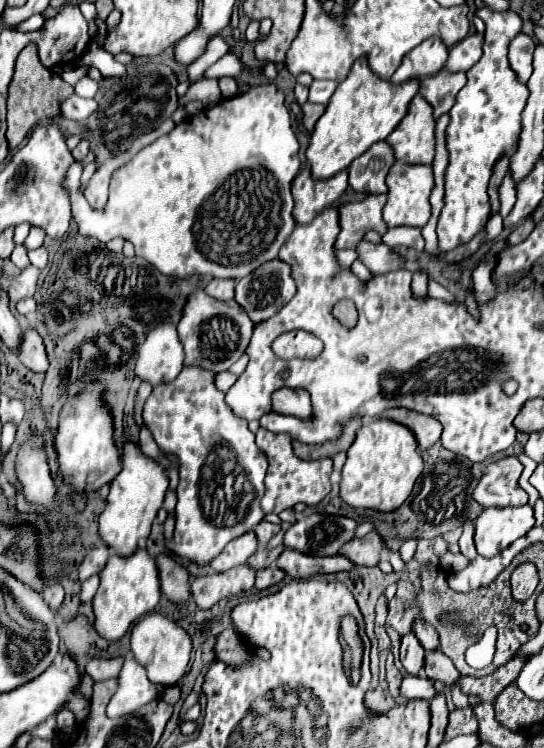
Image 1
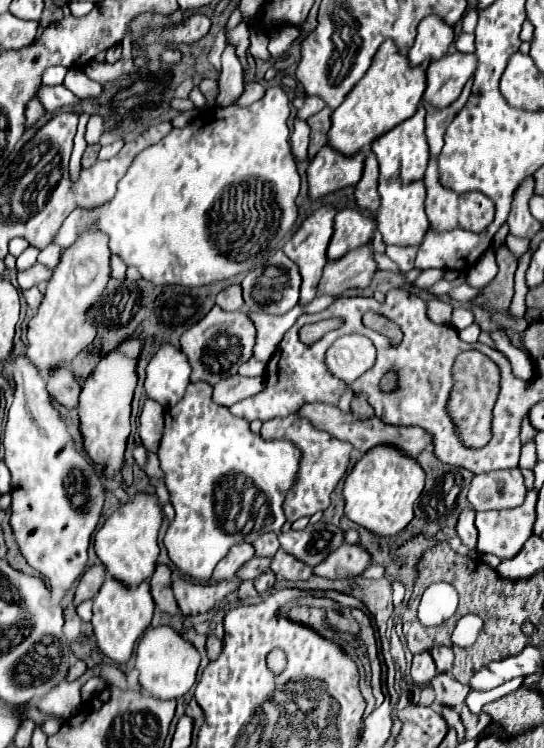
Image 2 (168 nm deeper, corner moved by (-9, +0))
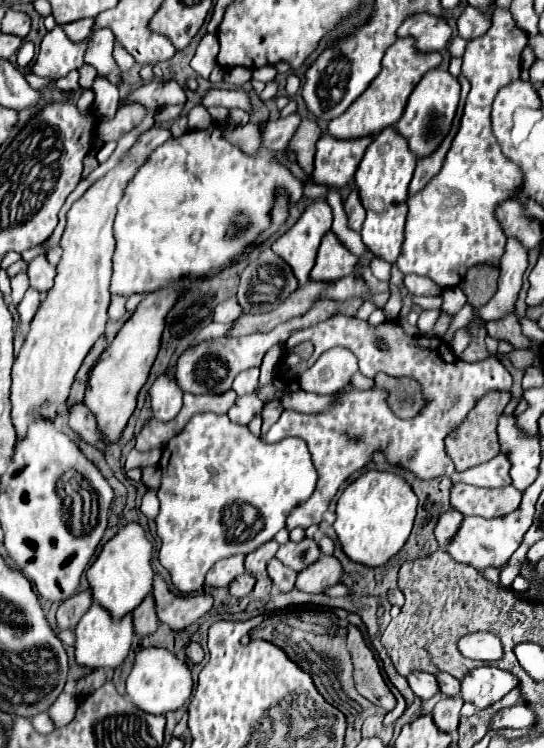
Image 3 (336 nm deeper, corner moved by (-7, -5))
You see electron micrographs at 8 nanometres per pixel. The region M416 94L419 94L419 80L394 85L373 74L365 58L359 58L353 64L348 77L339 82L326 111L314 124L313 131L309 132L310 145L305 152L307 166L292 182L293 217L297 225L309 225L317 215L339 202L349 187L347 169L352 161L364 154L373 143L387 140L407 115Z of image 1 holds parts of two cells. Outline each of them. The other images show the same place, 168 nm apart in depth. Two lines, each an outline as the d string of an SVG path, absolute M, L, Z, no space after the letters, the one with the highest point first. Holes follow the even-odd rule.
M359 58L351 67L348 77L339 82L326 111L314 124L313 131L309 132L310 145L305 155L312 178L323 180L334 177L340 171L347 170L352 161L364 154L373 143L387 140L407 115L416 94L419 94L419 80L412 79L401 85L383 81L373 74L365 58Z
M304 166L292 182L294 196L293 217L297 225L309 225L325 209L337 204L349 187L347 170L330 177L317 180L312 178L309 166Z

